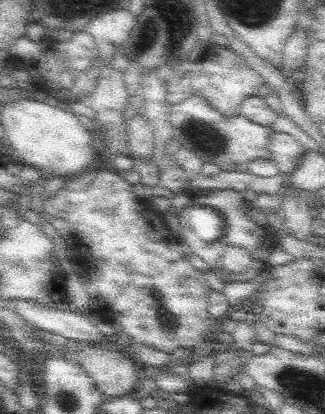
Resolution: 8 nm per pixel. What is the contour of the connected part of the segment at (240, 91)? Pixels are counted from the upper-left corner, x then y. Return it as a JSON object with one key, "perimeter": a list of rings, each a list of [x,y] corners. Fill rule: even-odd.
{"perimeter":[[[228,45],[210,46],[204,50],[204,55],[196,62],[183,60],[177,67],[166,73],[167,100],[176,105],[189,99],[191,95],[204,97],[205,101],[217,109],[225,117],[239,115],[243,103],[253,95],[257,95],[259,88],[266,79],[246,61],[237,56]]]}

